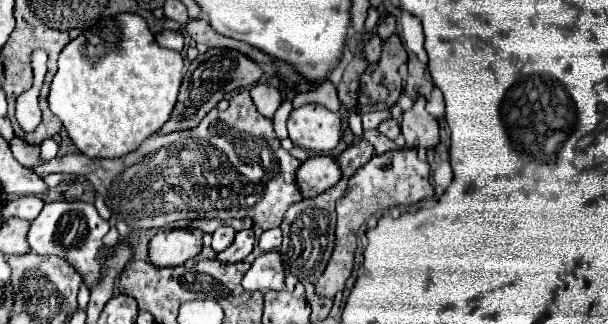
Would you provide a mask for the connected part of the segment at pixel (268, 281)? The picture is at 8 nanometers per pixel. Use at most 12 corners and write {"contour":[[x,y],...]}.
{"contour":[[277,251],[261,253],[243,277],[247,291],[283,291]]}

